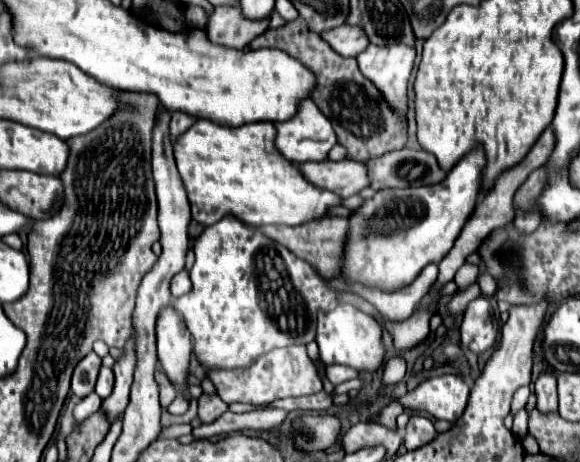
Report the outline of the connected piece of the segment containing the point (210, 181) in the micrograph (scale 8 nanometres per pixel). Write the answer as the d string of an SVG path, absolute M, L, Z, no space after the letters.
M198 119L180 143L174 147L176 165L190 195L191 217L194 221L210 226L224 215L232 213L242 223L264 225L288 225L298 227L302 223L318 221L328 215L328 209L340 205L342 199L322 187L312 185L298 165L292 165L274 145L274 123L260 121L244 127L220 127Z

